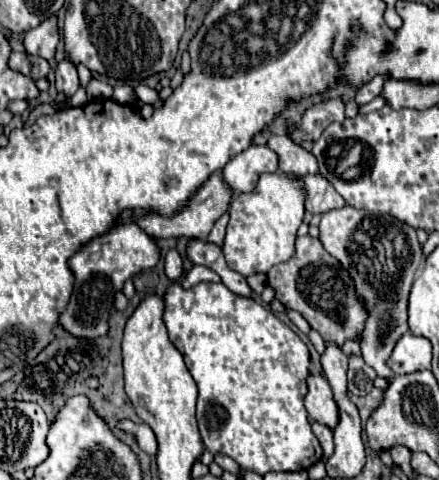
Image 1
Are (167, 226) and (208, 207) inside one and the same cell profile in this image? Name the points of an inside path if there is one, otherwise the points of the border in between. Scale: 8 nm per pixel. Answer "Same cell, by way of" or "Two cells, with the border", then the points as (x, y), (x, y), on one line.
Same cell, by way of (191, 221)

